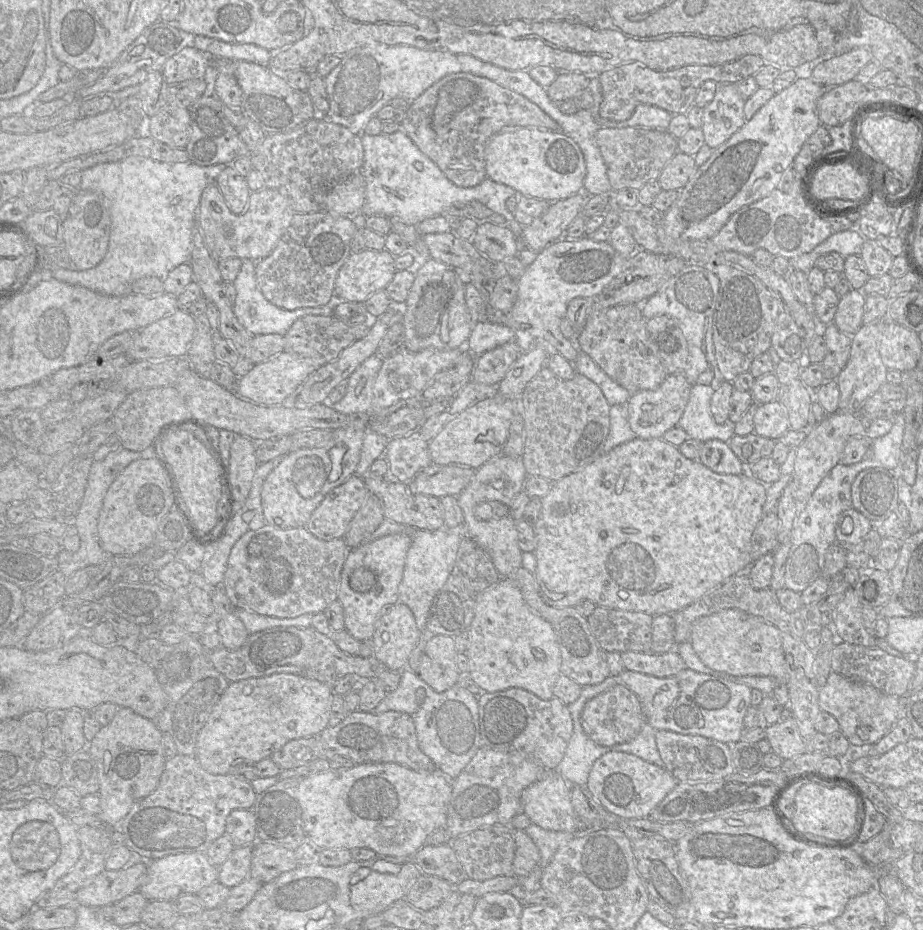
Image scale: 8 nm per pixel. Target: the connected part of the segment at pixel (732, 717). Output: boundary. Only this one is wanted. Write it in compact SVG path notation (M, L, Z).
M685 668L679 673L658 678L624 670L616 677L640 700L646 722L656 731L699 735L726 744L736 744L744 732L744 717L751 705L751 688L718 676Z

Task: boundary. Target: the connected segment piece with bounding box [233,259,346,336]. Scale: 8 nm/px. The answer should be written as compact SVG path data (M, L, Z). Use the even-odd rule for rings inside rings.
M241 259L242 267L233 284L236 289L236 301L233 306L234 313L238 321L252 336L263 334L280 334L285 335L290 327L298 319L307 315L332 316L337 305L343 303L343 298L333 295L331 300L323 306L305 307L295 310L280 308L269 302L261 292L256 278L256 261L250 259Z

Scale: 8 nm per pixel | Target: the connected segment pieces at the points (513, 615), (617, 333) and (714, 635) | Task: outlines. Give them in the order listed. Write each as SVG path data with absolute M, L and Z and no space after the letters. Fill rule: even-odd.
M509 577L485 590L477 602L465 653L468 671L481 692L522 688L540 699L554 697L553 687L561 675L561 652L551 624L532 609Z
M618 304L604 308L588 317L584 327L577 333L575 344L578 349L589 355L613 381L629 393L654 390L663 383L667 374L658 358L658 347L647 332L646 322L647 319L643 316L640 304Z
M735 608L700 617L692 626L691 645L702 663L713 670L723 671L733 676L766 676L784 681L786 684L787 662L781 631L761 617Z

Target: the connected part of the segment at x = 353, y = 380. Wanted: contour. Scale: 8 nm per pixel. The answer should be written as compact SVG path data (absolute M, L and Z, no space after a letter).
M379 355L367 358L348 378L345 396L333 408L344 414L368 413L373 399L373 386L383 363Z

